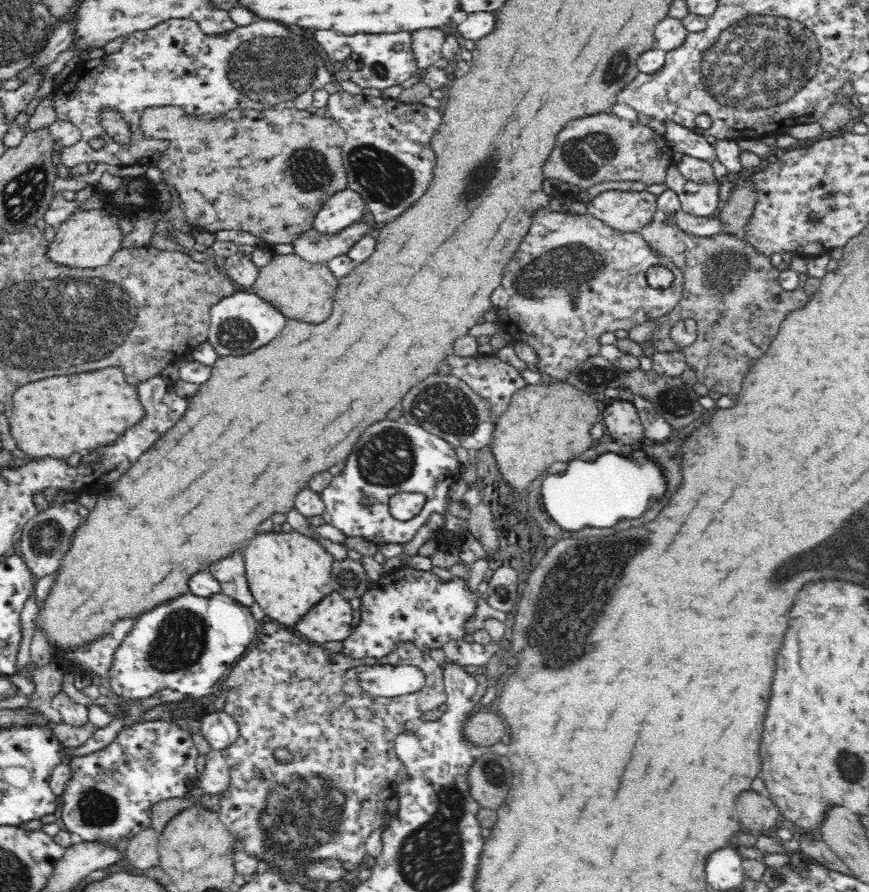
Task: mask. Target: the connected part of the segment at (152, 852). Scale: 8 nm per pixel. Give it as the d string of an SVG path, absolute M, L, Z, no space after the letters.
M154 827L128 838L125 855L128 862L140 871L159 866L158 840L159 832Z

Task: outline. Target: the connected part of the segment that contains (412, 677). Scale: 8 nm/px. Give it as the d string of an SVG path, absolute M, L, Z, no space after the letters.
M361 663L352 668L357 686L370 696L402 696L424 688L426 673L414 665Z

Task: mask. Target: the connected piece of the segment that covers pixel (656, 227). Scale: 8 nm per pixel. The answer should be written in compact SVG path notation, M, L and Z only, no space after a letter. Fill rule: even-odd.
M660 217L645 224L639 233L651 245L653 250L670 257L684 273L684 292L680 304L660 318L656 318L656 330L647 336L660 352L681 352L690 368L694 368L697 380L712 391L720 394L738 394L744 375L768 352L772 340L780 332L780 325L788 318L788 313L803 307L809 297L803 289L784 290L784 284L778 283L779 270L770 258L762 256L746 244L741 235L713 234L710 236L692 236L679 226ZM683 318L696 320L696 340L687 347L678 346L670 337L670 329Z

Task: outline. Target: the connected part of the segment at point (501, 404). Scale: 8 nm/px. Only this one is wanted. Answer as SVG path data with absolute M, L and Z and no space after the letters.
M476 354L474 357L450 356L444 374L462 379L492 403L494 418L498 418L508 406L512 394L526 386L519 370L501 361L493 354Z

